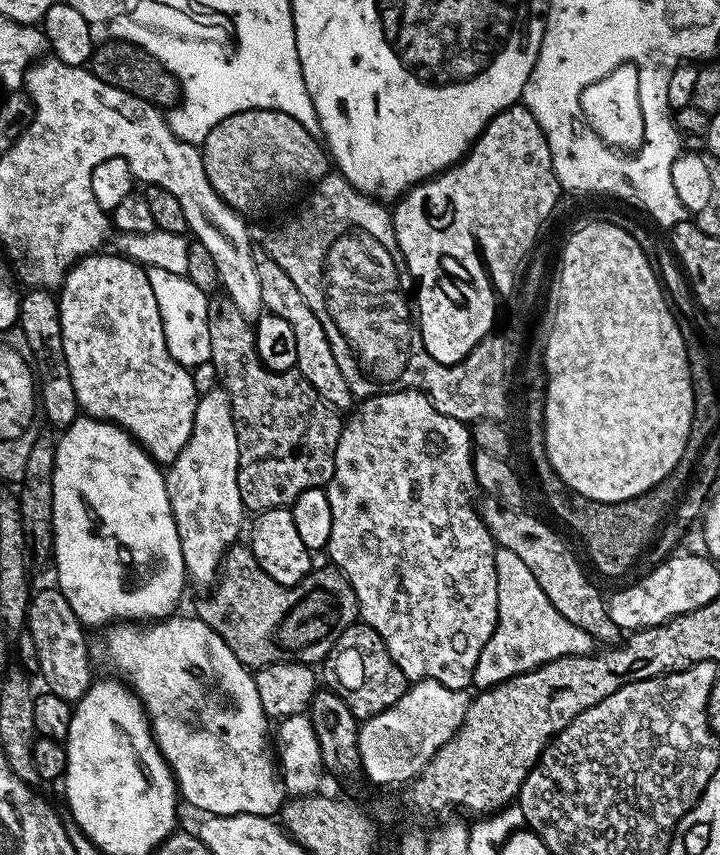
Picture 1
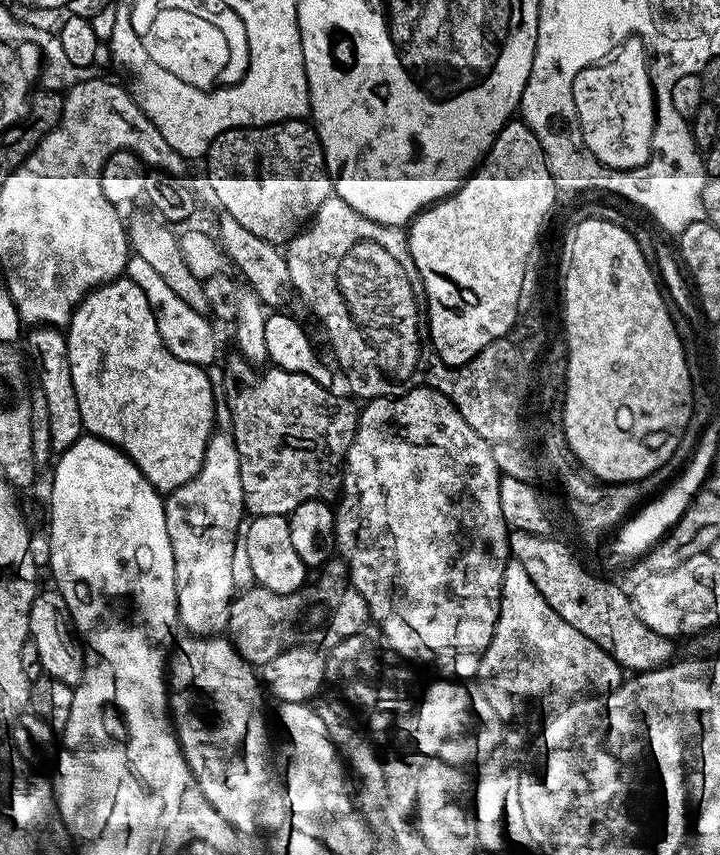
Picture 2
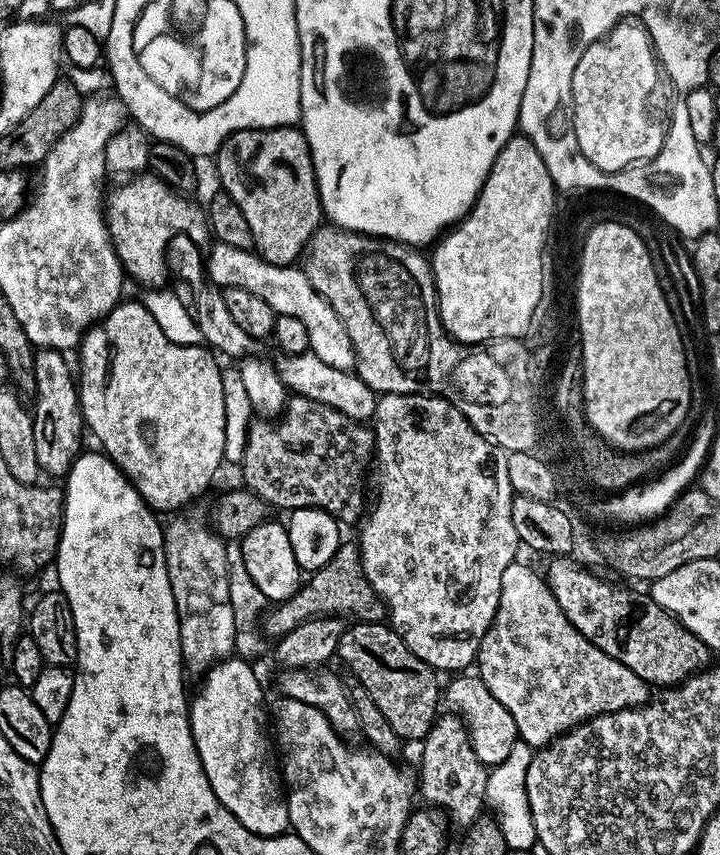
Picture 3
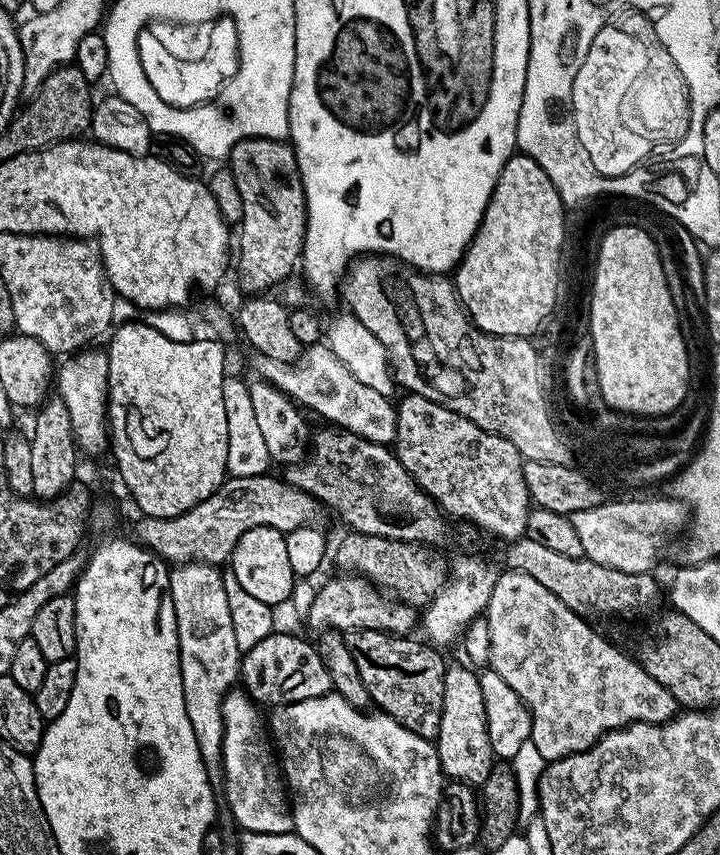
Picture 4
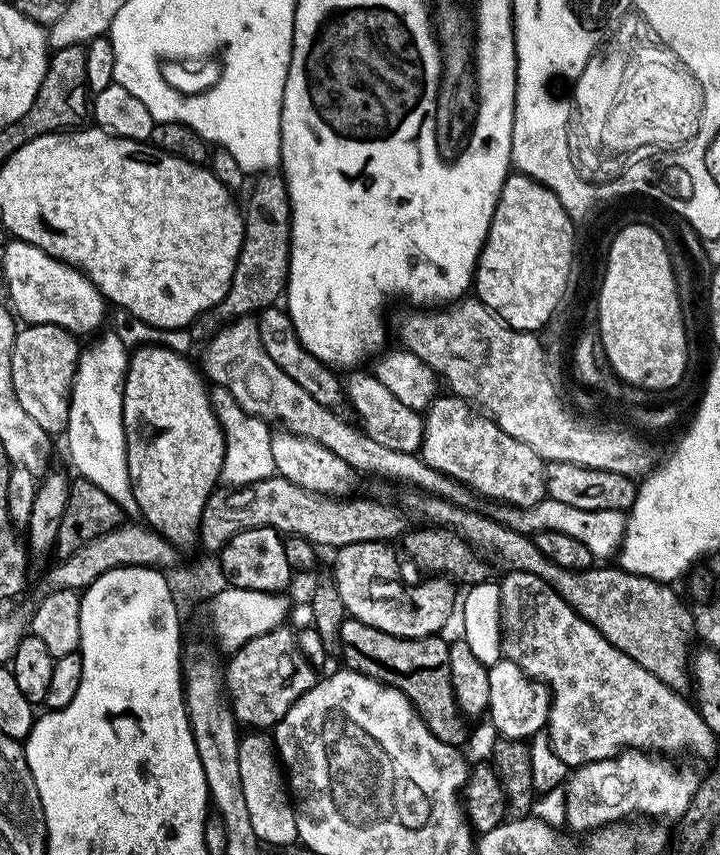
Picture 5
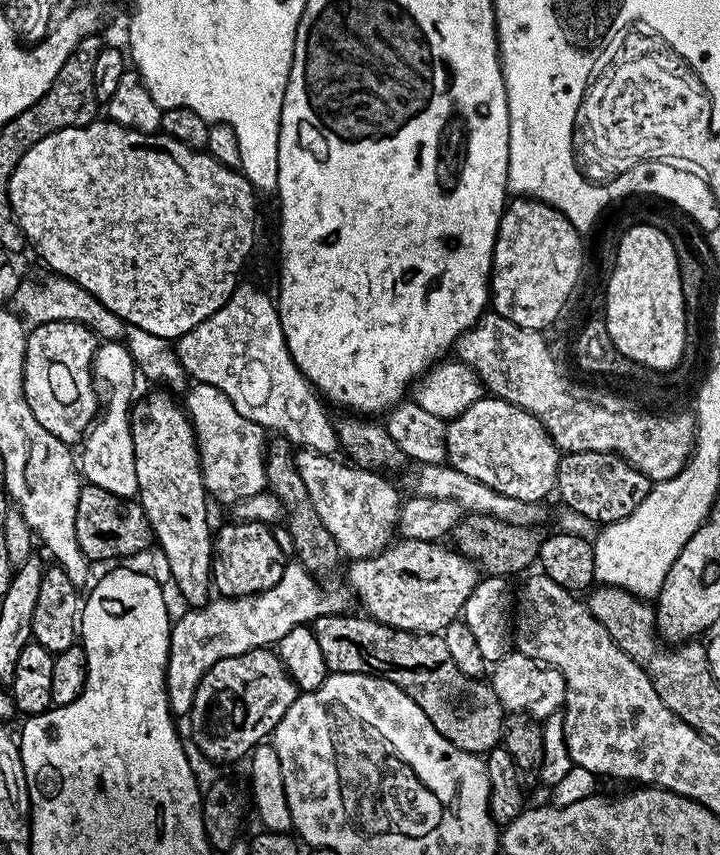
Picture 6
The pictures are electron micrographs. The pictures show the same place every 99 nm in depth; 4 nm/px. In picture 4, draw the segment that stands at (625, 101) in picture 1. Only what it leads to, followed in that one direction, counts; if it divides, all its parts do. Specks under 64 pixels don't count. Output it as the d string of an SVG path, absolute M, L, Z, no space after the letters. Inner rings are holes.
M607 24L594 36L575 75L571 95L575 130L591 164L603 176L616 177L635 171L652 148L650 140L633 132L620 118L622 98L635 79L643 74L648 58L648 47L640 39Z

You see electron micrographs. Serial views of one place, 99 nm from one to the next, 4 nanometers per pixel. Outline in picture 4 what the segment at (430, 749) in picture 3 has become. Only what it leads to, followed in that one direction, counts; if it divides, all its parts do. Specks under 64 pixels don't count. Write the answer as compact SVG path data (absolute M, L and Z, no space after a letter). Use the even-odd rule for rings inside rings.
M449 665L445 669L442 718L439 719L439 734L434 743L440 765L449 781L480 786L490 774L495 756L489 744L479 675L475 669L464 666Z

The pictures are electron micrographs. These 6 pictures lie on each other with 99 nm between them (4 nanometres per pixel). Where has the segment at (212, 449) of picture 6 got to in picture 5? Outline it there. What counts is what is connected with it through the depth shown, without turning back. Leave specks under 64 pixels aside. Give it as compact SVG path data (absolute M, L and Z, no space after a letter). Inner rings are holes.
M213 387L210 395L212 409L222 426L224 435L224 461L220 471L220 484L230 488L241 488L275 476L274 453L270 451L273 429L269 421L242 410L242 406L234 402L234 394L230 394L230 390Z

